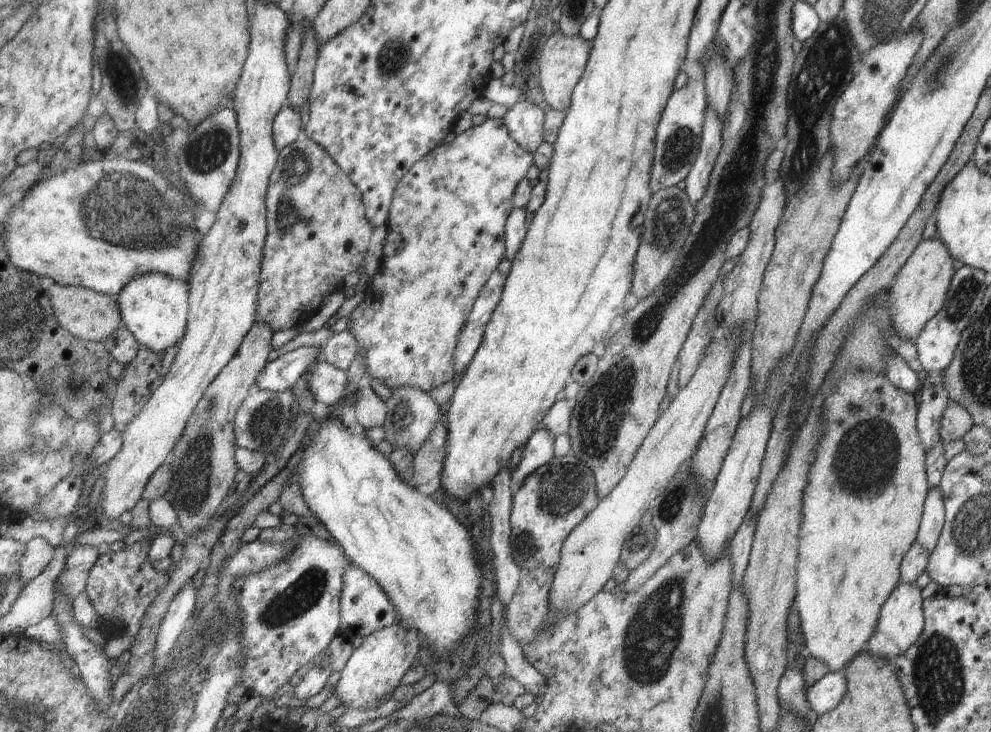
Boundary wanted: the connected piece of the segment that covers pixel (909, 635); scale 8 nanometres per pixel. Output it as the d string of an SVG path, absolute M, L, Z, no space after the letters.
M899 582L896 584L891 594L881 605L875 630L873 630L867 641L866 650L868 652L871 652L873 656L879 656L879 658L885 658L889 661L901 652L906 652L907 648L919 638L924 624L920 595L921 589L915 583L905 584L905 582Z

